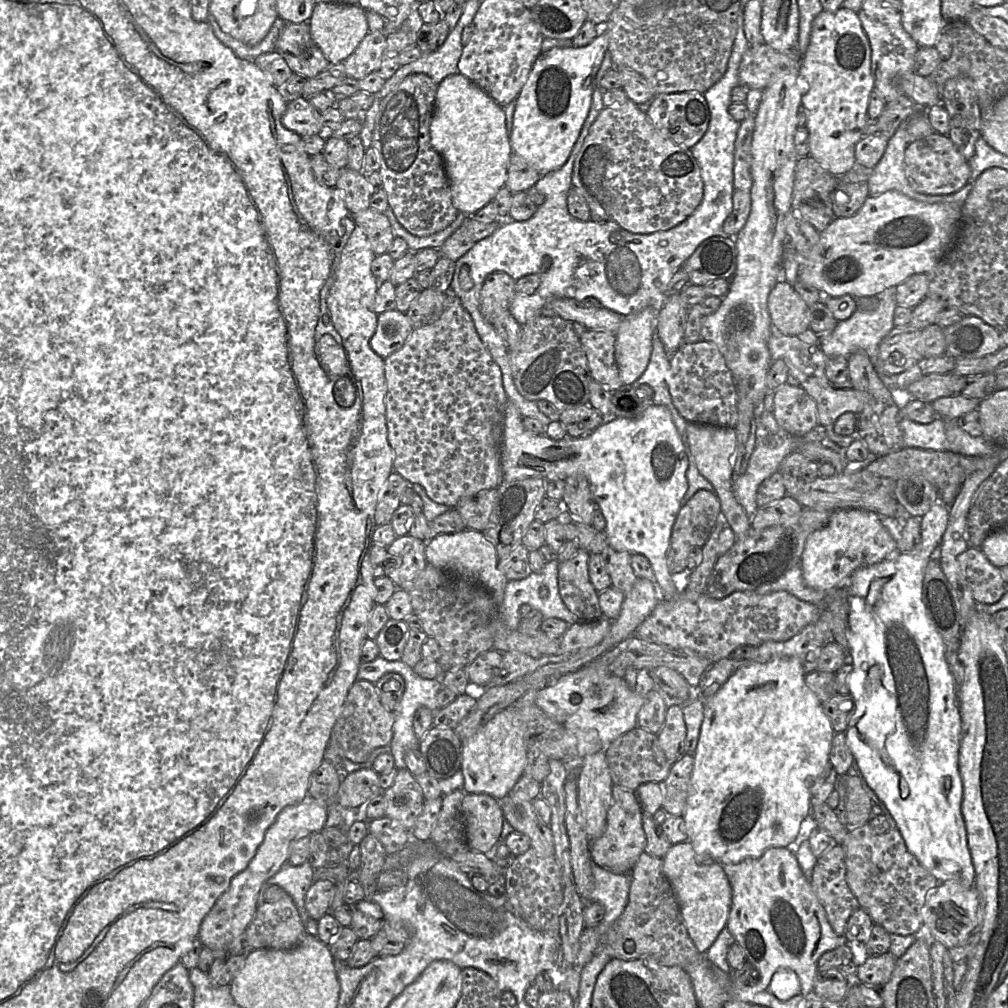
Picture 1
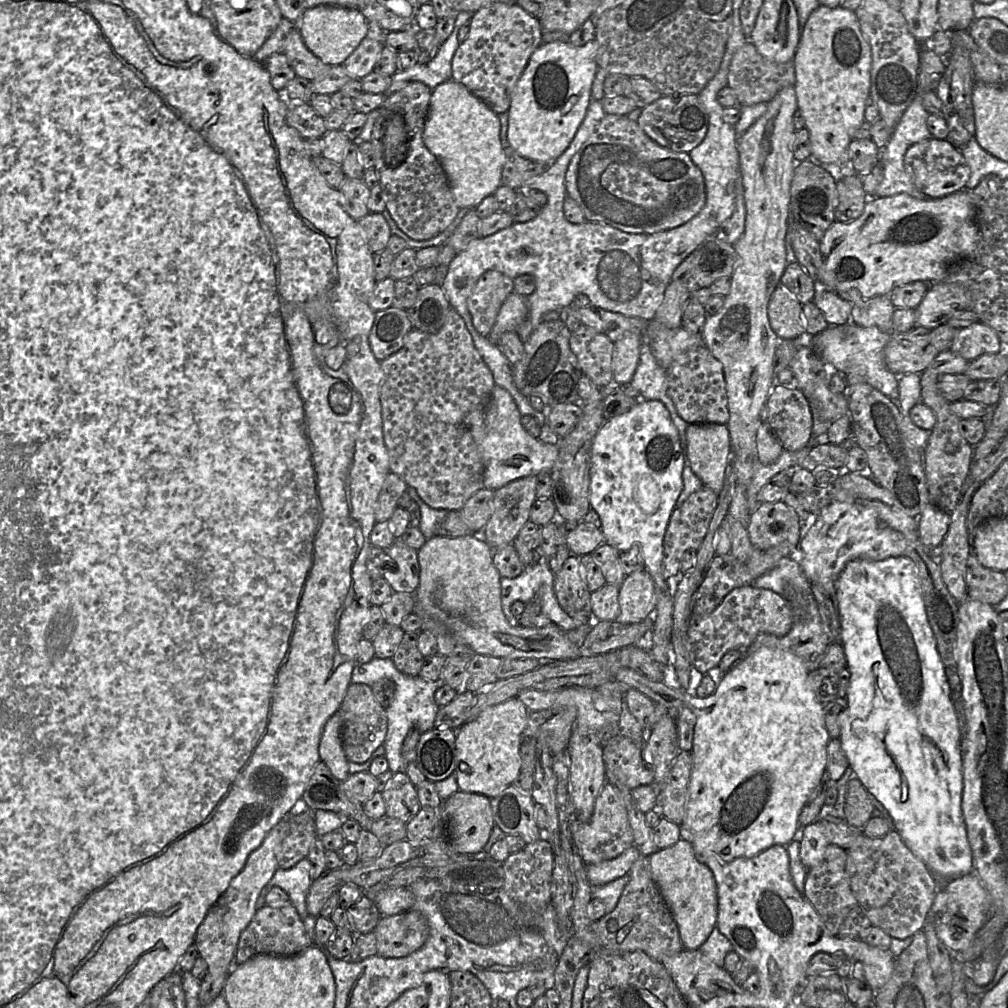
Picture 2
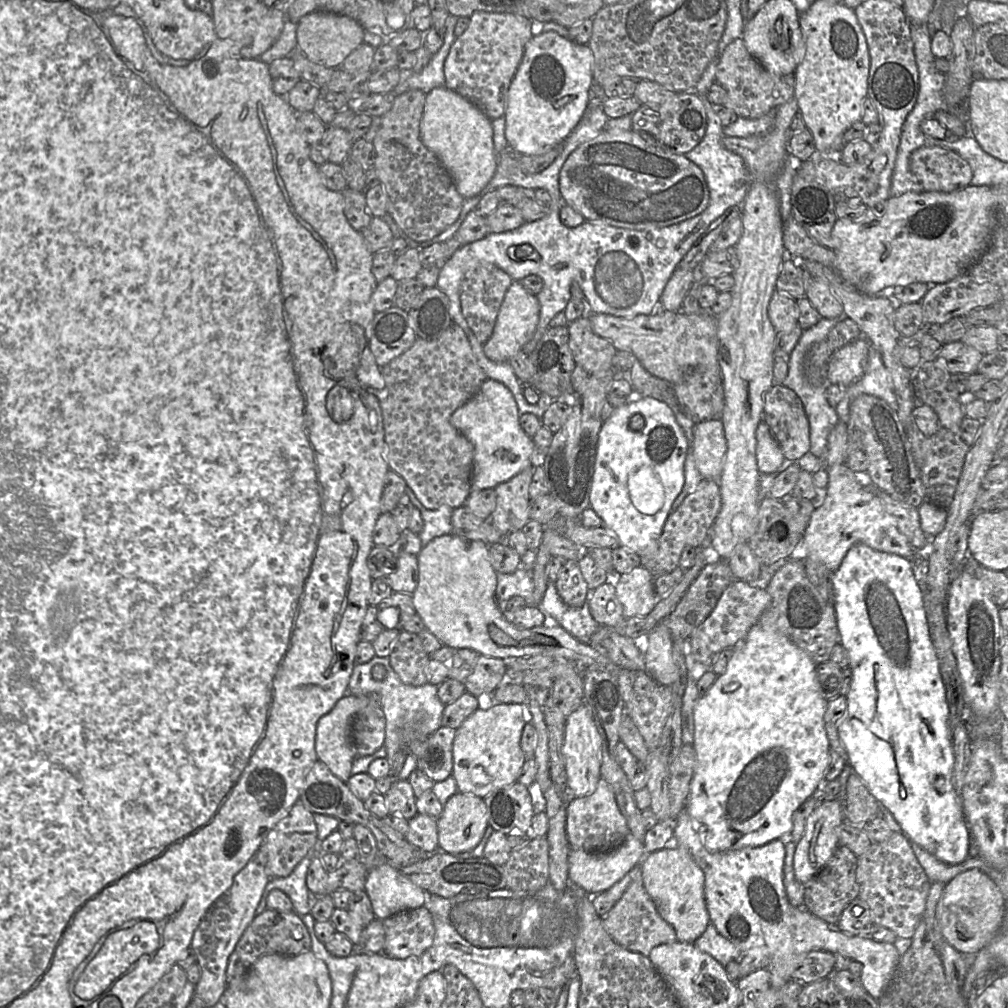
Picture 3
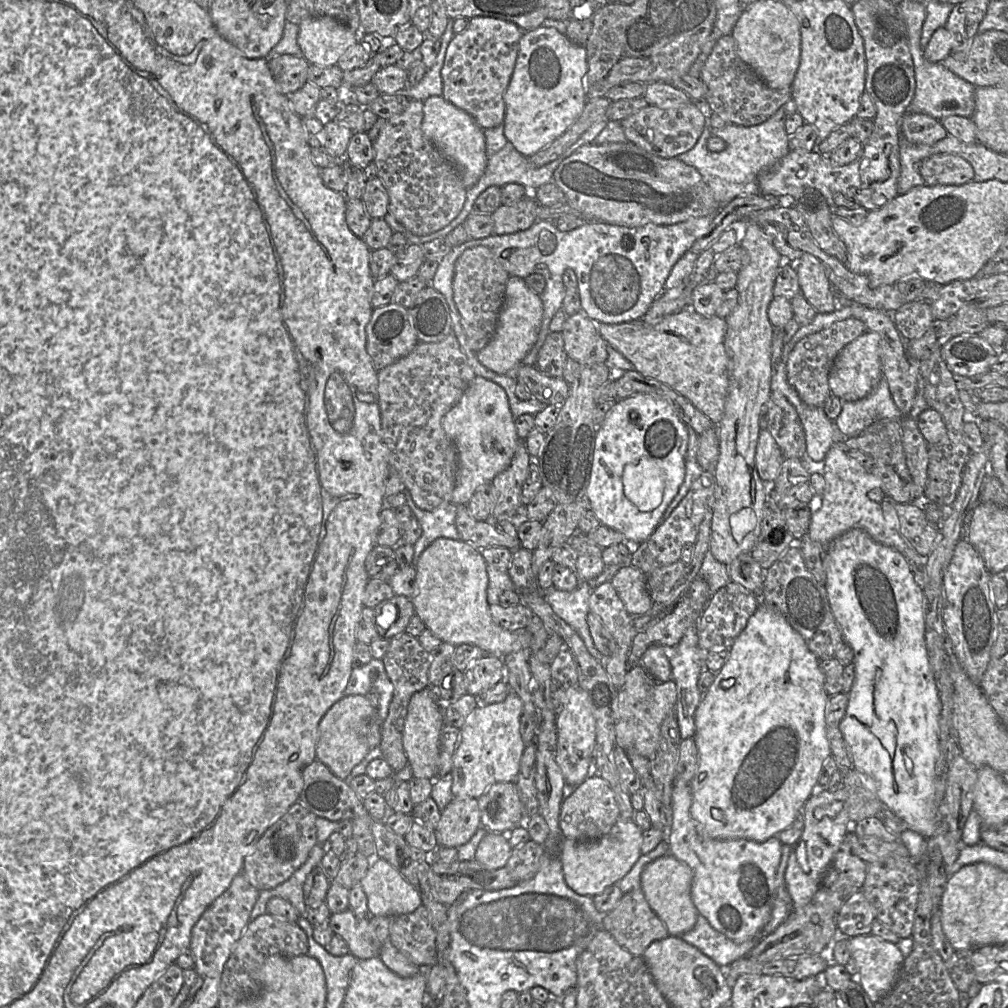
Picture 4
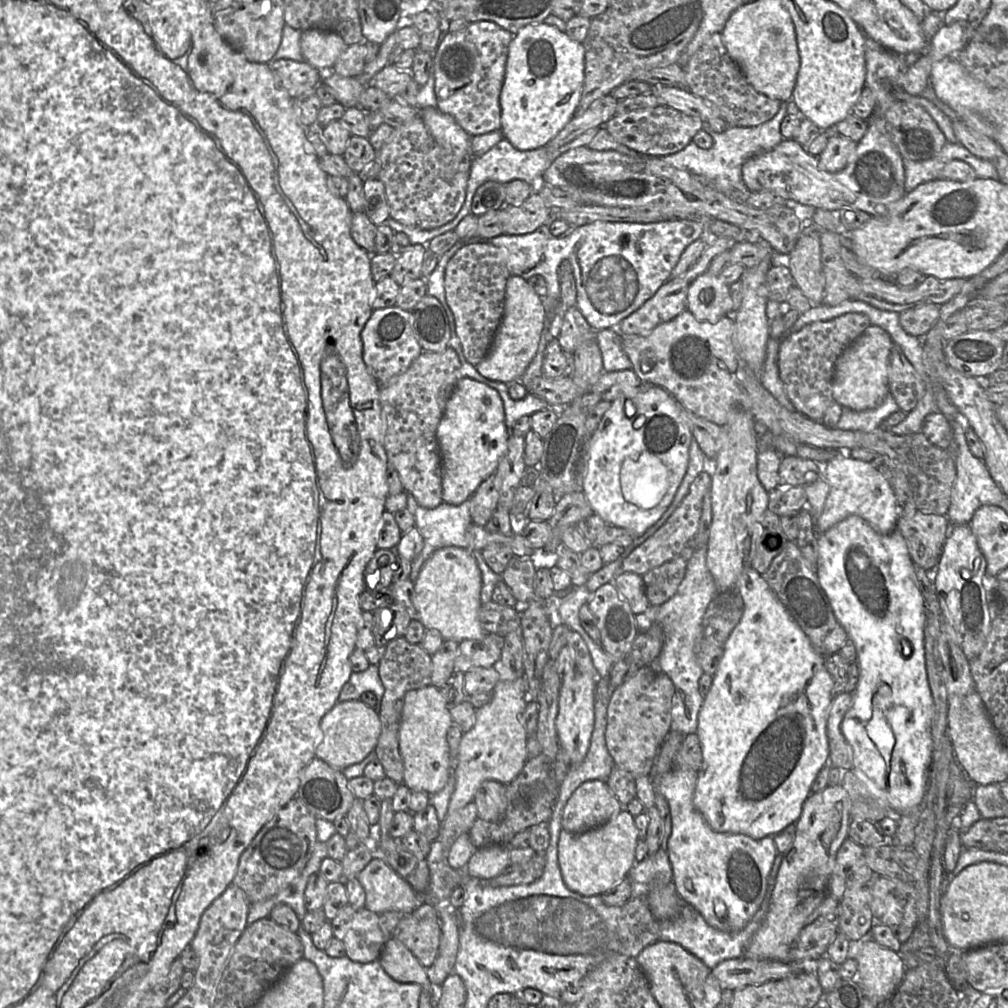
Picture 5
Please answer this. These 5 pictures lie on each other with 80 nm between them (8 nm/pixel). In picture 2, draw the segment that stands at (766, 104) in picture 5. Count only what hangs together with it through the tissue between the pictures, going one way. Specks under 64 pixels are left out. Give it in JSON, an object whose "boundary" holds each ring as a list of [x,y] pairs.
{"boundary":[[[750,42],[740,47],[733,55],[728,71],[727,87],[736,94],[739,106],[750,106],[758,103],[768,103],[785,87],[795,85],[794,59],[786,63],[775,63],[767,60]]]}

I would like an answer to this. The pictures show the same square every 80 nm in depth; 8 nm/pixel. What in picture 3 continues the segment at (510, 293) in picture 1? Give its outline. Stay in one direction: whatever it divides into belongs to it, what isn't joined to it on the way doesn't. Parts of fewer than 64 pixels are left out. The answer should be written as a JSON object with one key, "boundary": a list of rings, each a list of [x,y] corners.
{"boundary":[[[468,263],[460,288],[461,310],[468,326],[481,344],[485,344],[491,337],[501,304],[512,282],[506,272],[491,263]]]}

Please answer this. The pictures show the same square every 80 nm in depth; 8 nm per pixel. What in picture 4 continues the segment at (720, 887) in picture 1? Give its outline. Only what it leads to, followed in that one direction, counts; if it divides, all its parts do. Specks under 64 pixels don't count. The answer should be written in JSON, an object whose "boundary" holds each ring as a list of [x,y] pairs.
{"boundary":[[[668,853],[647,864],[641,873],[641,888],[645,898],[661,919],[670,936],[680,937],[690,931],[699,916],[691,899],[692,869]]]}

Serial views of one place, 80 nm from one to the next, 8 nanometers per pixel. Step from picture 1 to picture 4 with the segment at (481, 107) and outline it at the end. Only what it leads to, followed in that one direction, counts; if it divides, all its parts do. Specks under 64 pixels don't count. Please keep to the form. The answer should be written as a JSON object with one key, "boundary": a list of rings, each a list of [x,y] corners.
{"boundary":[[[430,96],[423,105],[422,131],[437,150],[456,167],[466,189],[478,182],[486,169],[488,155],[484,130],[469,114],[446,101],[443,96]]]}

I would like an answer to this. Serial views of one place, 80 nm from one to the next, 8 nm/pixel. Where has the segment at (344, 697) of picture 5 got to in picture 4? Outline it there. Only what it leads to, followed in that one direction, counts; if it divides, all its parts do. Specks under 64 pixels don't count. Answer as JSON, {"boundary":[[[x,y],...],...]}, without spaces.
{"boundary":[[[372,659],[368,664],[353,668],[344,696],[378,694],[377,720],[382,723],[388,714],[393,696],[393,685],[388,678],[382,659]]]}

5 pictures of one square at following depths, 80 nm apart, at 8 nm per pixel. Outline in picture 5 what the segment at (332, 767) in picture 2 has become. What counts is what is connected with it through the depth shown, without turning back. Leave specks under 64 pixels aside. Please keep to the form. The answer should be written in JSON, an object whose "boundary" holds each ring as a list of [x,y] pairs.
{"boundary":[[[361,700],[338,701],[320,722],[321,740],[315,756],[331,767],[342,771],[359,763],[374,751],[381,731],[381,723],[376,710]]]}

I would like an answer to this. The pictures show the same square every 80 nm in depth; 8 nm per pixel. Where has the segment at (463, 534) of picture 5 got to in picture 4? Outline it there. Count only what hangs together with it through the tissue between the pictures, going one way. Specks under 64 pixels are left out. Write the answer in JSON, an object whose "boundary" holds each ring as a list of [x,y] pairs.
{"boundary":[[[408,491],[403,492],[403,494],[405,495],[406,504],[410,508],[413,517],[418,520],[422,529],[421,536],[413,545],[414,565],[422,552],[436,539],[447,538],[452,540],[460,540],[455,523],[458,505],[444,503],[435,510],[426,511],[420,509],[414,503]]]}

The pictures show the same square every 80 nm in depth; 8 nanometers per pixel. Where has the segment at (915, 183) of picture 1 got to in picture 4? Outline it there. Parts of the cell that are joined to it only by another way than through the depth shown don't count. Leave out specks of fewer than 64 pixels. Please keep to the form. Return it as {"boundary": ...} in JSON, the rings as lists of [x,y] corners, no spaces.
{"boundary":[[[946,153],[931,155],[919,166],[924,186],[962,185],[974,178],[974,170],[969,162],[960,156]]]}

